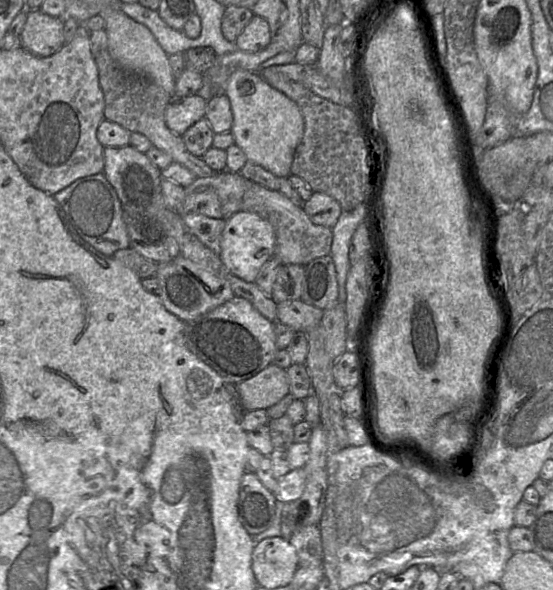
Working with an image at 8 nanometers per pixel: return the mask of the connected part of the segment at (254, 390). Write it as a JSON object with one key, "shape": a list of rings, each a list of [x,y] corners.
{"shape":[[[270,364],[253,377],[237,385],[244,410],[267,410],[290,392],[285,369]]]}

